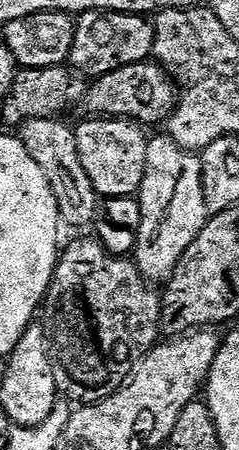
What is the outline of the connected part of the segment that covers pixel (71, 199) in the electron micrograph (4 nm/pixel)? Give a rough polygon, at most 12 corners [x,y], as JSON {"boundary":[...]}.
{"boundary":[[35,119],[18,138],[54,189],[61,220],[95,224],[102,207],[75,130]]}

